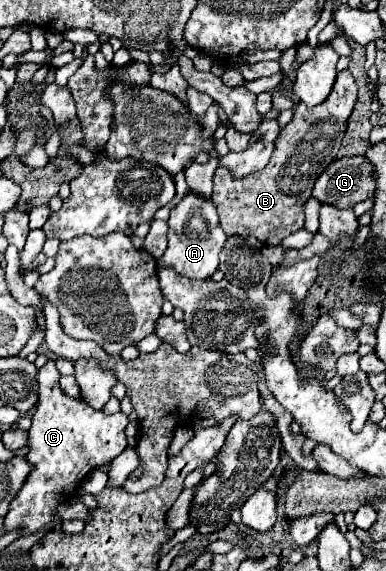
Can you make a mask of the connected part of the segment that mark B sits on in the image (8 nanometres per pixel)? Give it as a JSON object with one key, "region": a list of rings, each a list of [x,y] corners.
{"region":[[[341,71],[325,103],[317,107],[295,105],[295,117],[281,131],[269,165],[247,177],[235,177],[227,167],[217,167],[211,199],[217,205],[219,225],[227,235],[251,235],[265,245],[281,243],[287,235],[303,229],[303,205],[311,197],[315,179],[337,157],[347,119],[357,101],[357,85],[349,71]]]}

